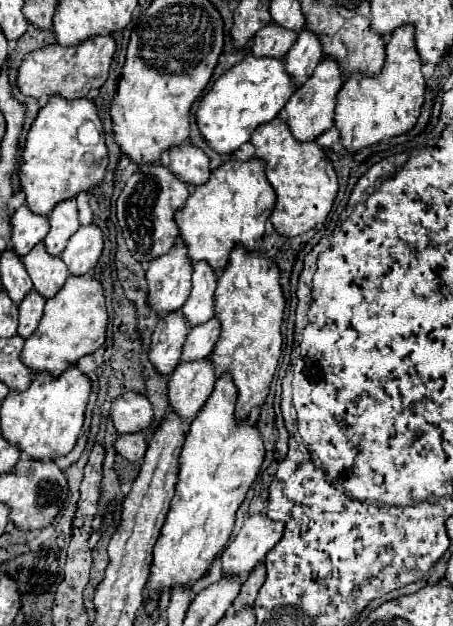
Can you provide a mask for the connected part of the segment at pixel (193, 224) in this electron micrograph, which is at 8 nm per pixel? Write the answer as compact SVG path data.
M262 158L228 160L212 170L206 184L192 190L186 206L178 210L174 220L184 244L188 246L190 260L206 260L216 272L222 272L228 264L230 250L236 244L242 244L246 250L254 250L256 240L264 234L274 204L276 194L266 180L266 162Z

